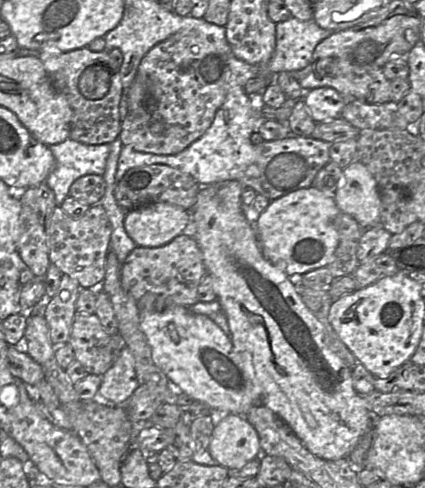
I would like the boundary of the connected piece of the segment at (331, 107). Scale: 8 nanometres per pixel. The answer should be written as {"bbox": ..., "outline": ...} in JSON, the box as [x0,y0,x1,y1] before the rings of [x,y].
{"bbox":[303,87,347,123],"outline":[[[329,87],[306,91],[303,102],[316,123],[341,118],[347,104],[335,89]]]}

